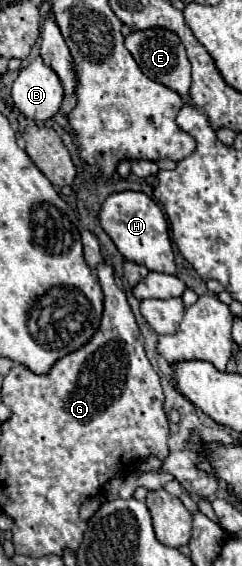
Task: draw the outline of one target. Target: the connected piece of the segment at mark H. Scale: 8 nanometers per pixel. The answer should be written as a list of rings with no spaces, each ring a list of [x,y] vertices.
[[[121,191],[121,193],[109,195],[101,205],[99,221],[101,221],[101,227],[105,229],[105,233],[113,239],[113,243],[117,245],[117,249],[121,251],[121,255],[127,261],[145,265],[149,271],[175,273],[165,215],[157,207],[157,203],[153,199],[149,199],[145,193]]]

